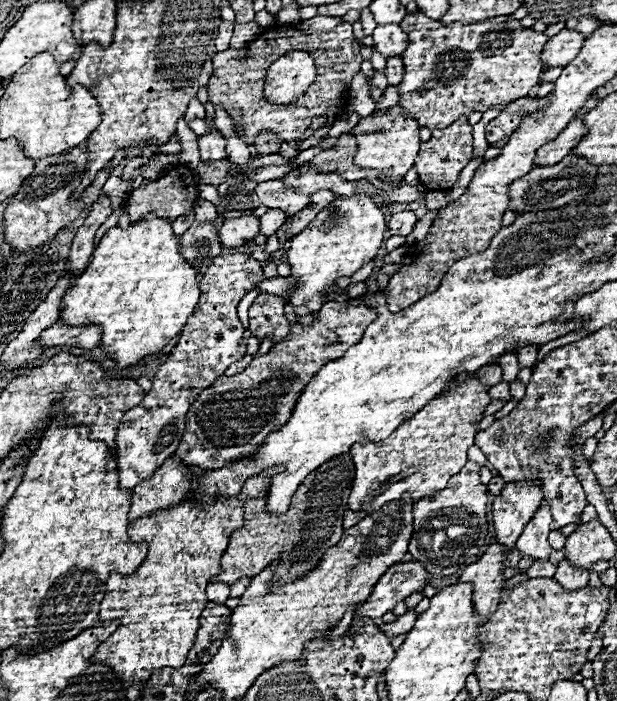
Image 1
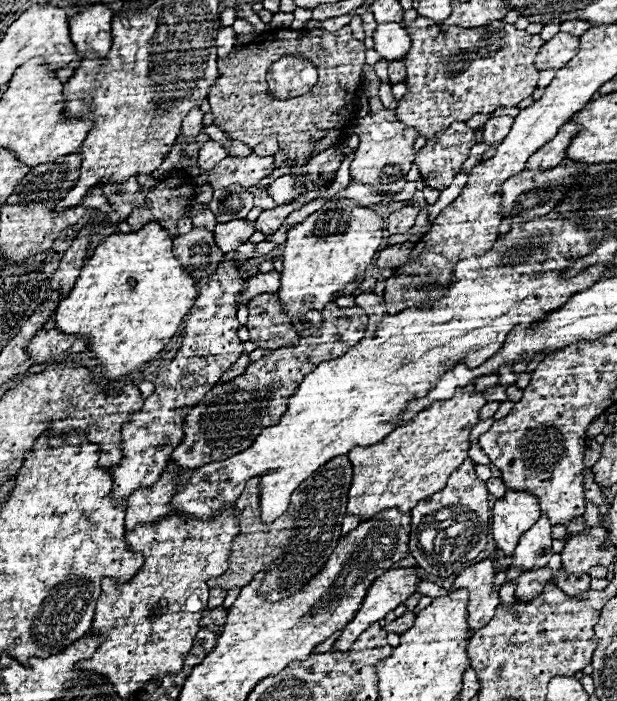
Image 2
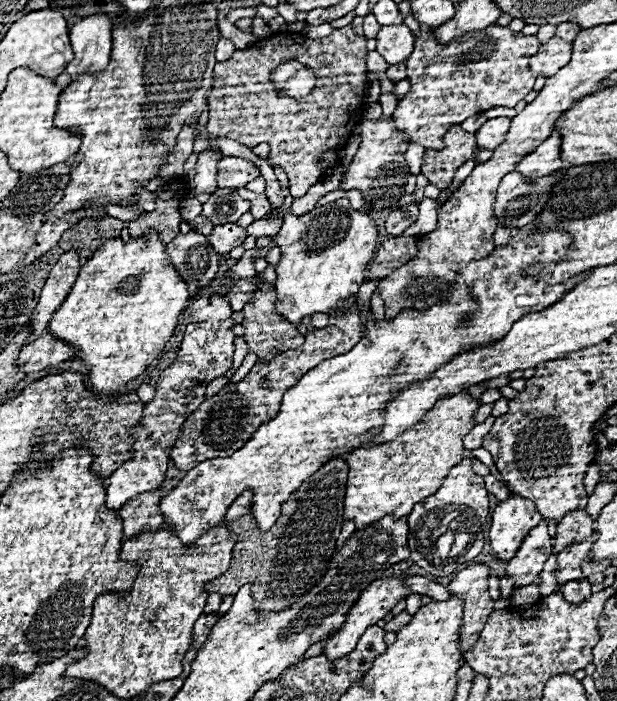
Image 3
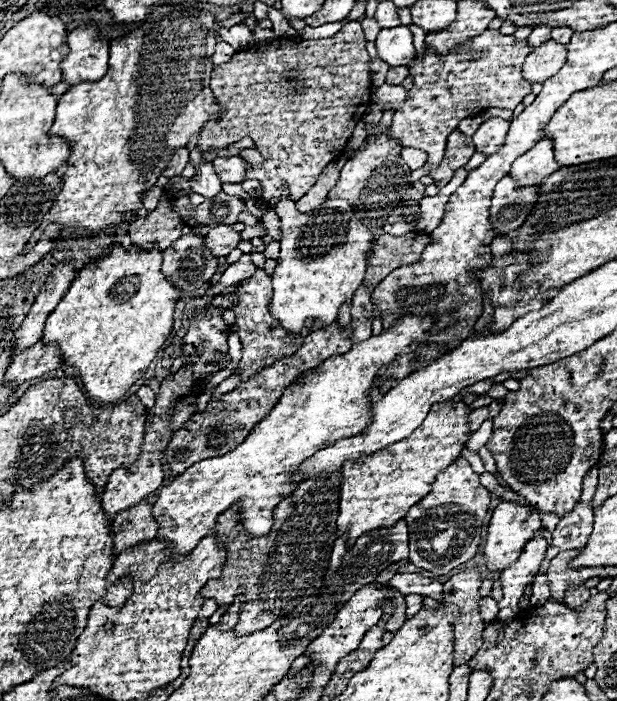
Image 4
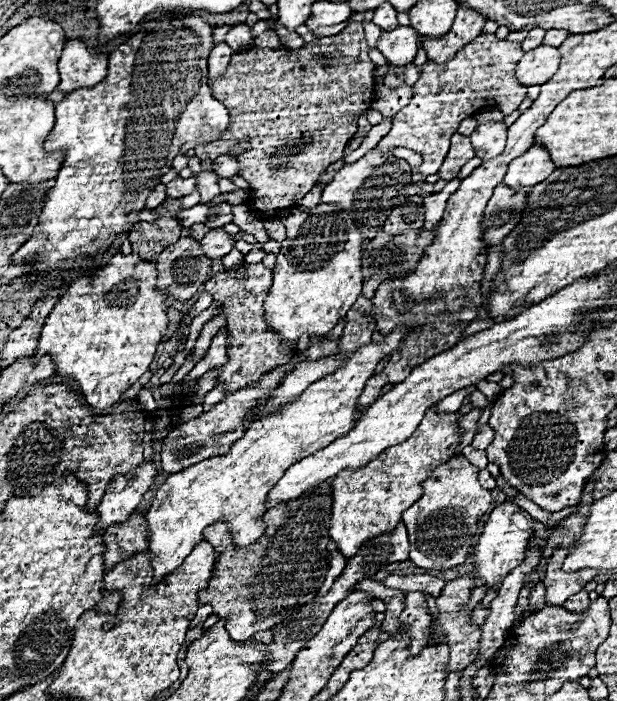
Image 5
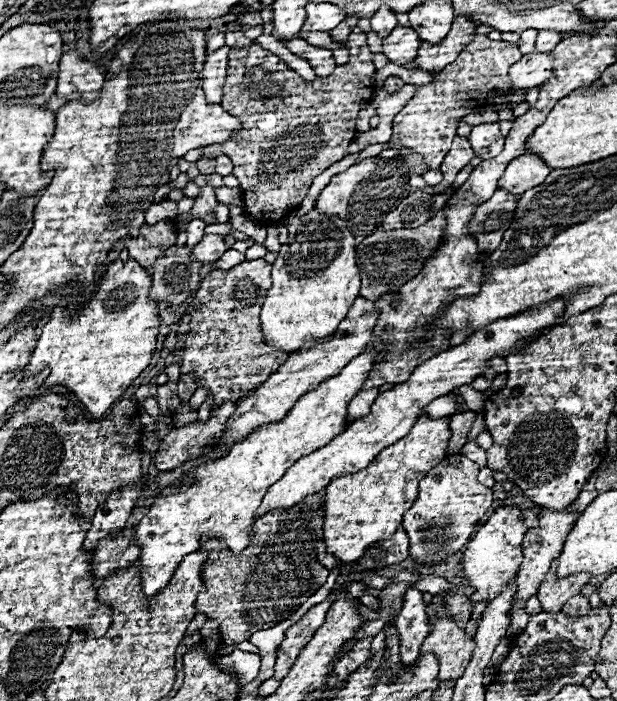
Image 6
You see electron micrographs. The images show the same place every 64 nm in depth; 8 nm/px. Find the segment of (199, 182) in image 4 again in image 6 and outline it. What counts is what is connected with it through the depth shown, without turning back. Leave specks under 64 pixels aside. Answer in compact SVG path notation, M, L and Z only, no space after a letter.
M200 186L200 194L194 202L194 212L200 220L204 222L210 222L212 216L214 216L214 206L216 206L216 194L214 194L214 188L212 186Z

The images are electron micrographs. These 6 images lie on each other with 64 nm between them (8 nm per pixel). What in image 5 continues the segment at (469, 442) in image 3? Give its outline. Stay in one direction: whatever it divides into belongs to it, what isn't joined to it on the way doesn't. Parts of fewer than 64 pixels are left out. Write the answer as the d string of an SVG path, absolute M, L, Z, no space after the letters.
M484 424L478 432L476 432L476 436L474 436L474 440L472 440L472 448L480 448L480 450L486 450L486 446L492 442L492 438L494 438L494 430L490 428L490 424Z

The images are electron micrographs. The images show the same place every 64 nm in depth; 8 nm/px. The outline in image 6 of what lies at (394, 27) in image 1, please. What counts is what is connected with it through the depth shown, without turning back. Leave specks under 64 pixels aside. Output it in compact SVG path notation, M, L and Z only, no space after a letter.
M398 26L398 28L394 28L394 32L390 32L390 36L386 36L386 40L382 44L382 54L390 62L404 66L418 56L420 42L422 42L420 36L412 28Z

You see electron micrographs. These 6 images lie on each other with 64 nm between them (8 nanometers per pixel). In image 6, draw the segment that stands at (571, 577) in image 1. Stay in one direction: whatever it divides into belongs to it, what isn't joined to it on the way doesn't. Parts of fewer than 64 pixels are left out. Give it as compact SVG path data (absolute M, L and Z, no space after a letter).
M576 594L574 598L570 598L564 606L562 606L562 612L570 614L570 616L584 616L590 612L590 602L586 596L582 594Z

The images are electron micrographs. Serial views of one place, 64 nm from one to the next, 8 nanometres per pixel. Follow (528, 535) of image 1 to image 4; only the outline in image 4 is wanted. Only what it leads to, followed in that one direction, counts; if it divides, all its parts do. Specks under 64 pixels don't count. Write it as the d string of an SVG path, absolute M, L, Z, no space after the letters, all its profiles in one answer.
M538 530L526 542L520 558L510 568L504 568L504 572L500 574L500 582L504 586L504 598L498 602L498 606L500 606L498 622L500 624L508 624L510 620L514 620L514 616L518 612L518 600L524 594L526 586L538 574L540 564L546 556L546 548L548 548L548 540L544 538L542 530Z

